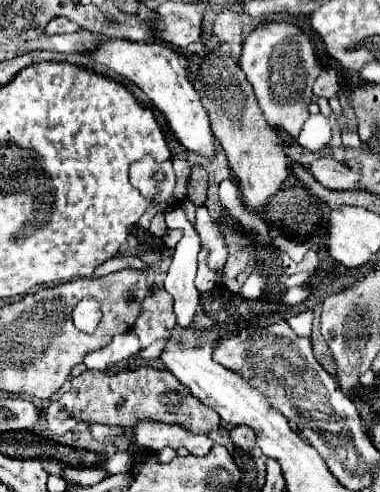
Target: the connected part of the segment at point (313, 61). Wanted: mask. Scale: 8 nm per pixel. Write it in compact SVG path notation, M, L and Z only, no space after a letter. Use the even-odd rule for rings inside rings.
M287 19L263 21L247 35L239 65L247 75L247 81L253 85L265 119L273 127L287 131L291 137L299 137L301 127L309 117L313 81L322 69L311 43L311 35Z

